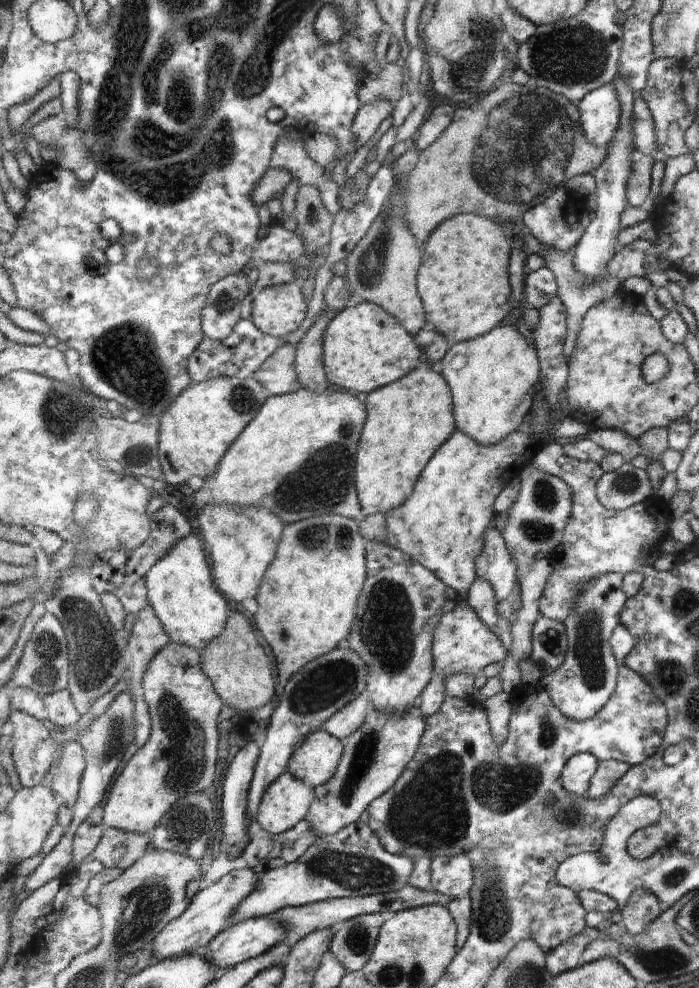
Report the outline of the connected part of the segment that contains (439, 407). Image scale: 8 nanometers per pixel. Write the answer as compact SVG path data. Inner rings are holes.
M416 368L402 379L365 395L368 404L372 404L372 420L368 420L368 428L363 428L364 444L360 444L360 460L355 460L356 465L360 464L360 468L355 471L355 485L363 517L376 513L387 515L404 504L412 496L417 481L436 449L457 431L453 415L453 396L440 370Z

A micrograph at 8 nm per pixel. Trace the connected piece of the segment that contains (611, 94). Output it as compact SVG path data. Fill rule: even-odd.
M612 83L590 91L576 104L585 137L590 144L606 147L619 126L621 106Z

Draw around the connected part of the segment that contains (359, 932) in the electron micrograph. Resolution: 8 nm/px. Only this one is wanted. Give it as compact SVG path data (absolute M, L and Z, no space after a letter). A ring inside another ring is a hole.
M392 912L366 913L343 922L334 932L329 951L347 972L361 971L371 957L382 924Z

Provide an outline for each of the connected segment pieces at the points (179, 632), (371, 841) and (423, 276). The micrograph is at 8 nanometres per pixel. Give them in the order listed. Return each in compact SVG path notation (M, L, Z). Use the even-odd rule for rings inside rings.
M196 535L185 536L180 544L175 545L172 552L167 552L168 556L164 555L164 560L160 559L160 564L155 564L147 572L147 601L172 641L202 651L224 630L228 604L212 586L210 568Z
M365 819L348 824L336 835L318 837L300 858L258 876L254 891L235 908L231 924L268 917L281 908L302 906L328 899L377 895L407 886L415 863L411 857L389 853Z
M462 213L454 215L449 219L446 219L443 223L440 223L431 235L426 238L426 242L423 244L423 262L419 268L418 274L418 289L419 295L423 299L423 307L426 315L427 326L436 329L450 344L454 342L465 341L468 339L475 339L477 336L490 332L494 327L497 327L502 320L508 315L510 310L514 307L514 304L508 303L504 305L498 305L494 302L496 294L505 294L511 296L511 284L509 281L509 258L511 255L510 240L504 236L501 227L492 221L490 218L477 215L476 213Z

